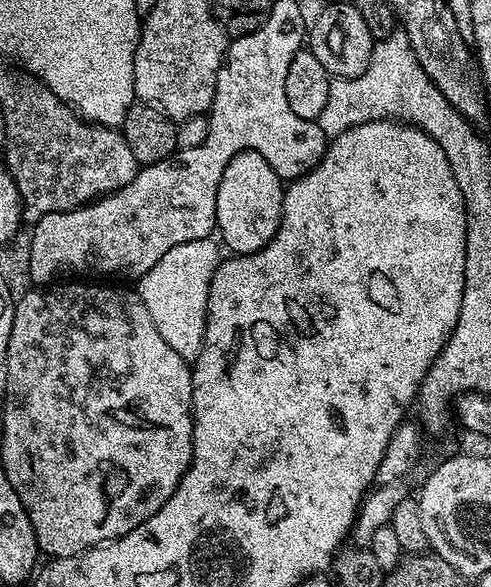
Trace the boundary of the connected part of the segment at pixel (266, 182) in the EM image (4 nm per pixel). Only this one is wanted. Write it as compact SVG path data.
M247 149L230 163L226 163L226 171L222 171L222 179L218 183L218 199L216 200L216 227L215 232L220 233L219 240L228 244L228 253L239 255L253 253L264 249L270 239L276 237L276 232L282 219L282 199L286 185L258 155L258 151Z

